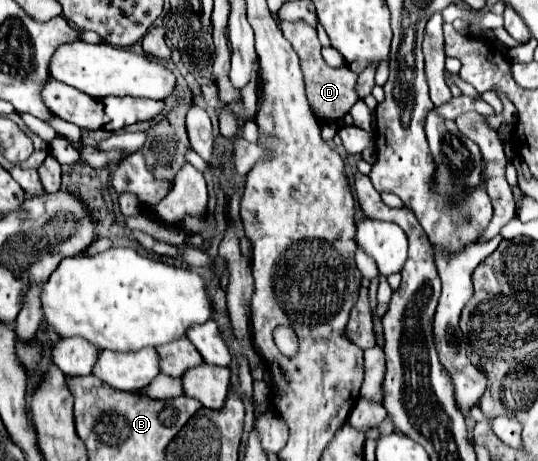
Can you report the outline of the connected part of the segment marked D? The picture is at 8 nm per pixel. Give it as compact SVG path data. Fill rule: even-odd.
M282 21L280 29L300 57L300 67L304 69L306 97L308 97L308 103L312 107L312 113L320 121L328 121L328 123L340 121L352 109L352 105L358 101L358 95L356 95L358 75L352 73L348 67L332 69L326 65L326 61L322 59L322 53L320 53L320 41L316 37L316 29L312 29L308 23L304 23L304 21Z

